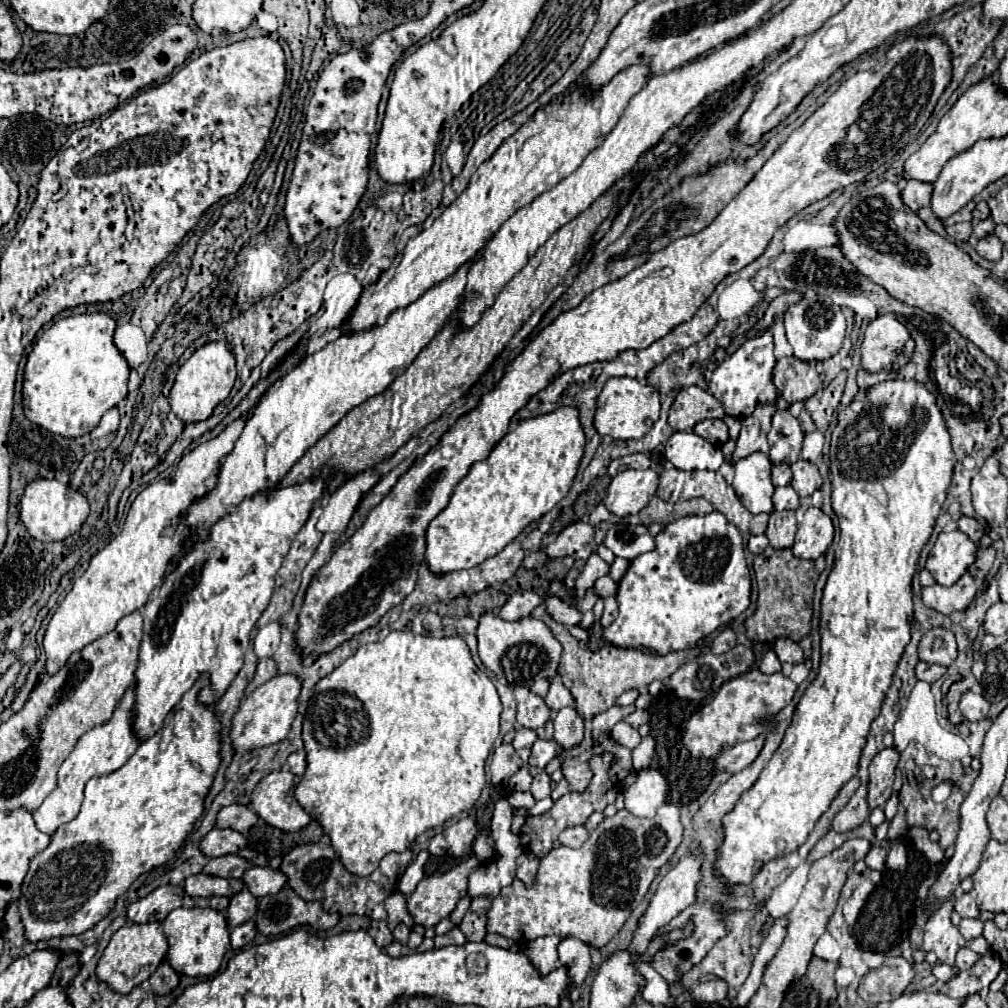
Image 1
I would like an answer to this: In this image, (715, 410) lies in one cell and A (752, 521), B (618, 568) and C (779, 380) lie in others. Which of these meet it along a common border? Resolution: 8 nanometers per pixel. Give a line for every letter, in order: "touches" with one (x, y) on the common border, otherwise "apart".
A: apart
B: apart
C: apart

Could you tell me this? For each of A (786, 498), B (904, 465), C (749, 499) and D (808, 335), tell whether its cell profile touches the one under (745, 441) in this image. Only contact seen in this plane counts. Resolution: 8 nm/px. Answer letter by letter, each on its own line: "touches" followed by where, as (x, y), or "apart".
A: apart
B: apart
C: touches (748, 455)
D: apart

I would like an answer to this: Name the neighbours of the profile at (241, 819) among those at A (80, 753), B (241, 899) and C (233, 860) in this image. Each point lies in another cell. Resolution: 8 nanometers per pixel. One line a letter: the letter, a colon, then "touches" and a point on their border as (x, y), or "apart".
A: apart
B: apart
C: apart

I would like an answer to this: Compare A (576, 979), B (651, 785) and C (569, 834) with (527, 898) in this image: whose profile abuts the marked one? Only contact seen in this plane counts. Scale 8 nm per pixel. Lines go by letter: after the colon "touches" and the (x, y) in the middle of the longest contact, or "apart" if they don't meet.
A: touches (579, 939)
B: touches (643, 817)
C: touches (575, 847)

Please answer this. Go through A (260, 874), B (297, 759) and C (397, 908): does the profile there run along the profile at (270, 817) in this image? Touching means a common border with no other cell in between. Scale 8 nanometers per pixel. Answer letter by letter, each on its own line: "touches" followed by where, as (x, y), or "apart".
A: apart
B: touches (291, 771)
C: apart

